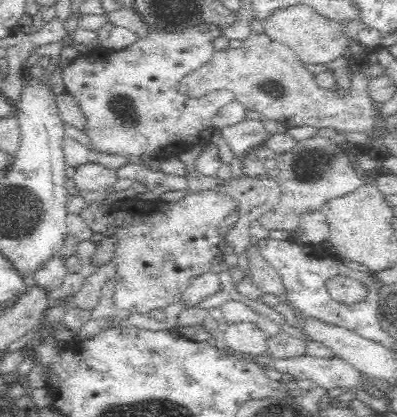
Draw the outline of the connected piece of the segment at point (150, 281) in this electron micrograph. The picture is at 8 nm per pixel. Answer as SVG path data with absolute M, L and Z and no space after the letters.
M216 191L187 192L176 202L164 200L144 201L137 196L119 201L94 201L86 204L79 216L83 222L104 239L112 239L114 255L110 262L115 266L114 306L123 315L139 313L147 316L153 310L163 310L178 303L190 281L210 271L221 247L219 229L223 219L236 207L235 199Z

